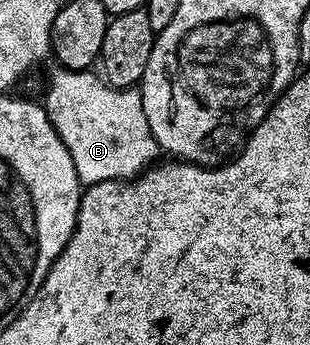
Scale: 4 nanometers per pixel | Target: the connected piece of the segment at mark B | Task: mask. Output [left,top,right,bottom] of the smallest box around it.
[43,69,159,185]

